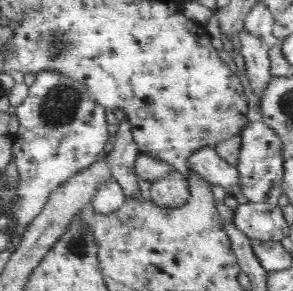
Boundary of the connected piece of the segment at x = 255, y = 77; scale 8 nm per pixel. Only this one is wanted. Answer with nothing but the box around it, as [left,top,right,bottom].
[237,29,273,107]

